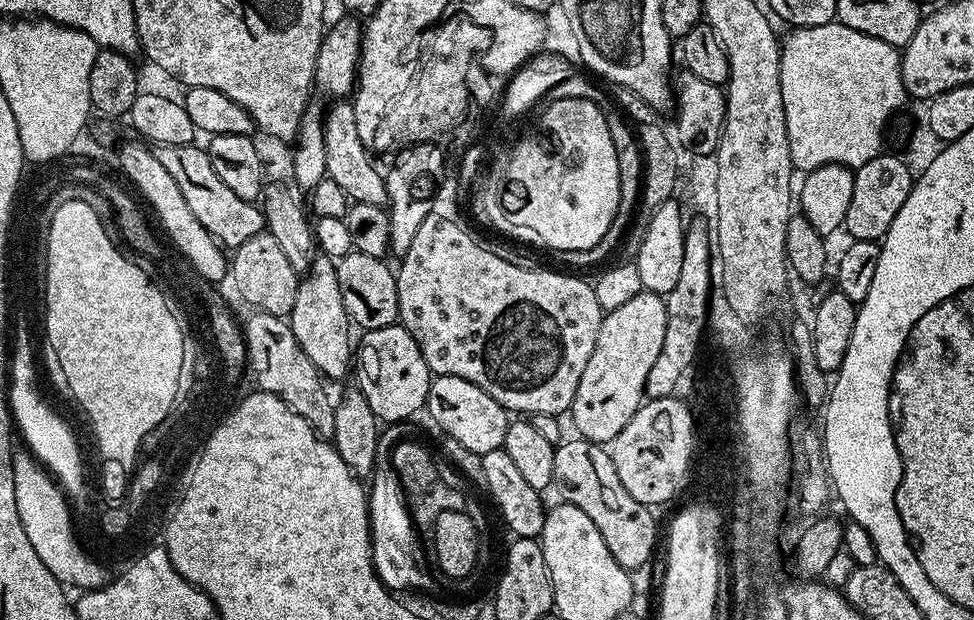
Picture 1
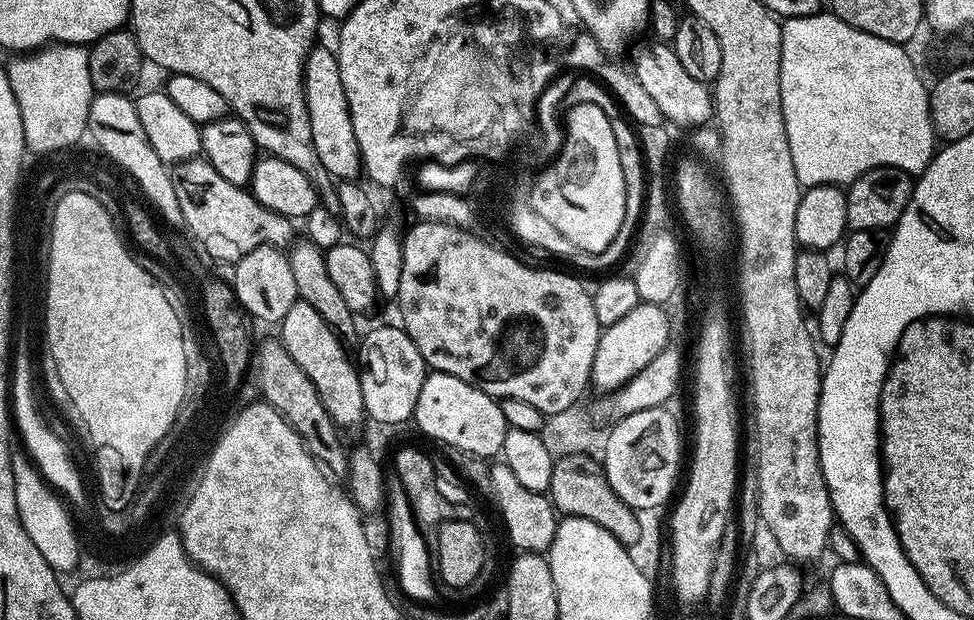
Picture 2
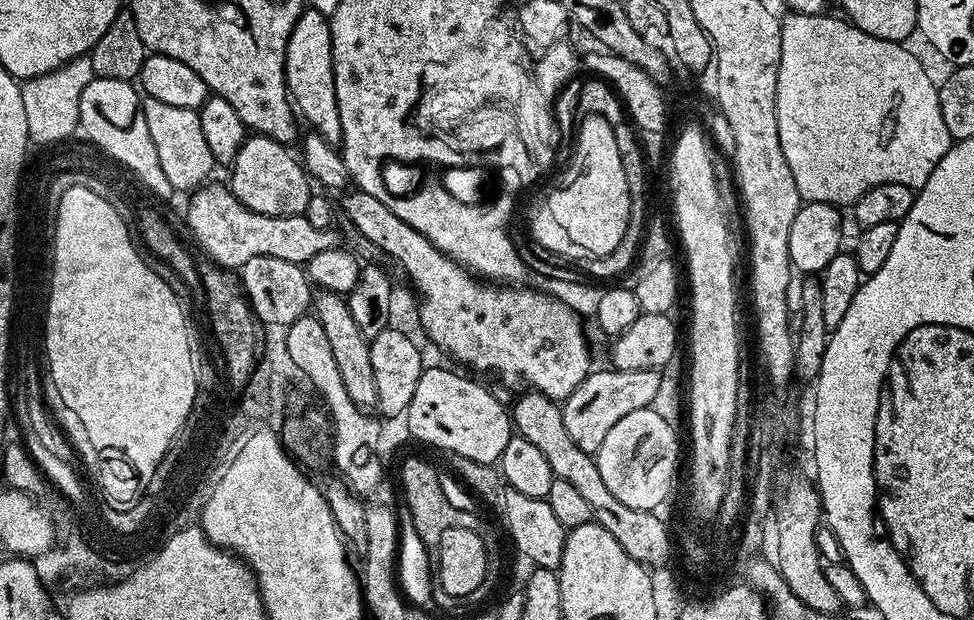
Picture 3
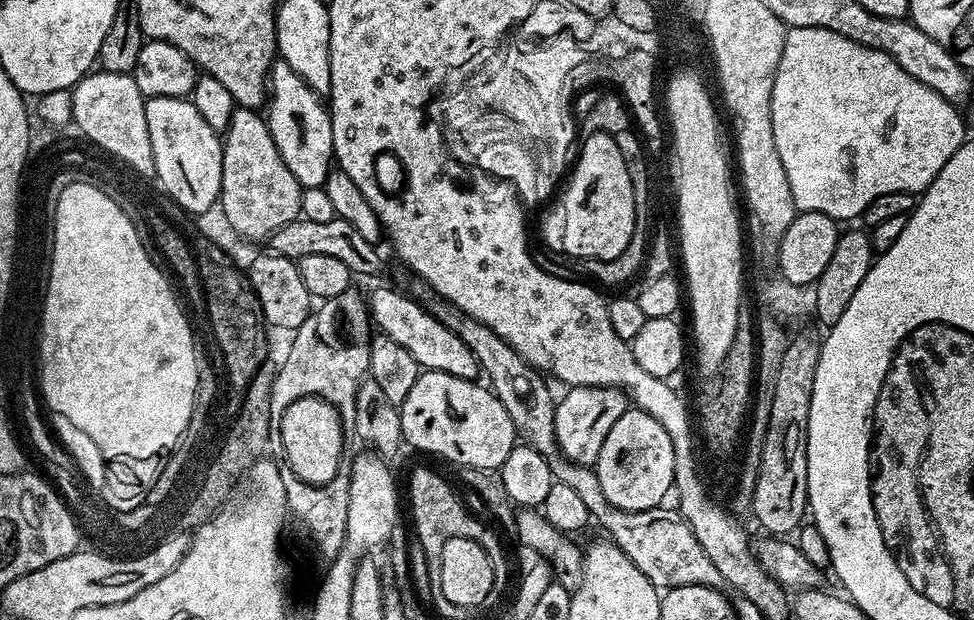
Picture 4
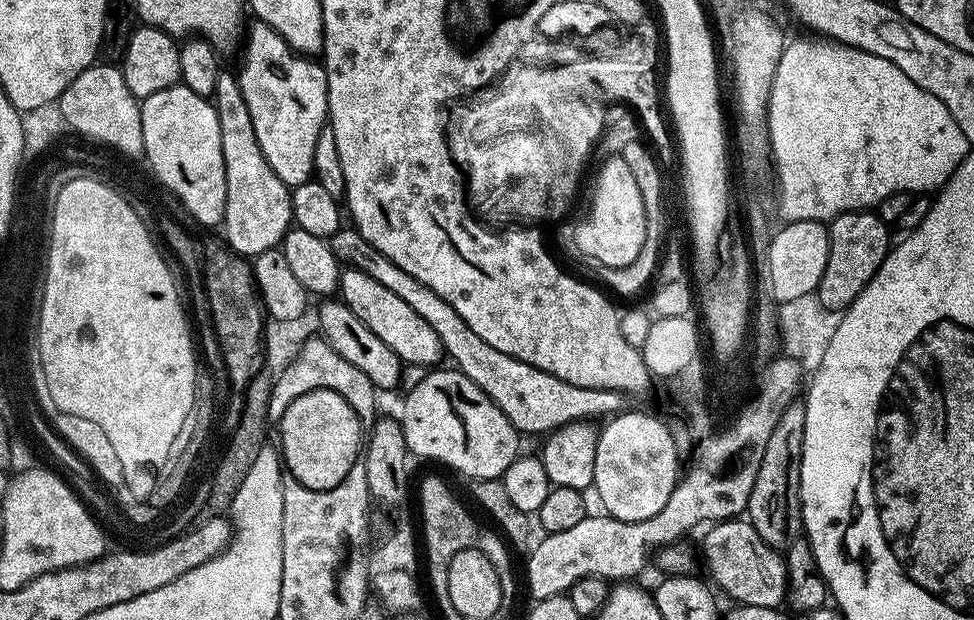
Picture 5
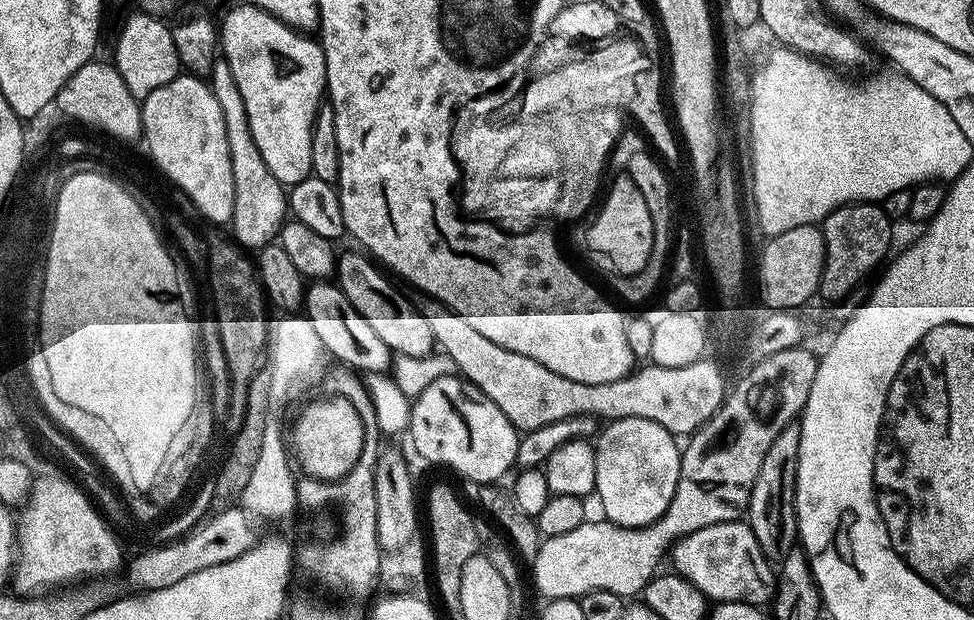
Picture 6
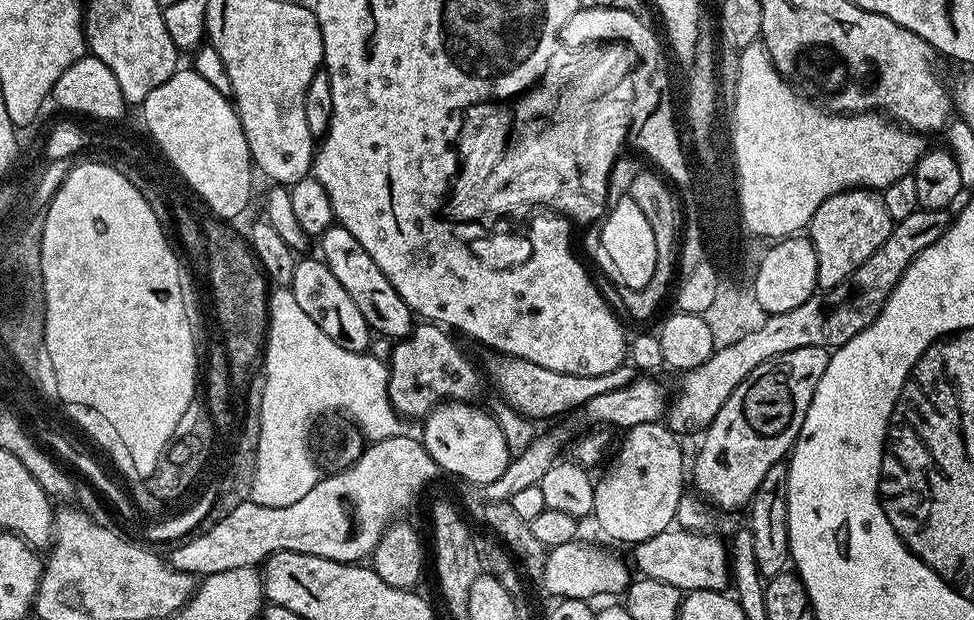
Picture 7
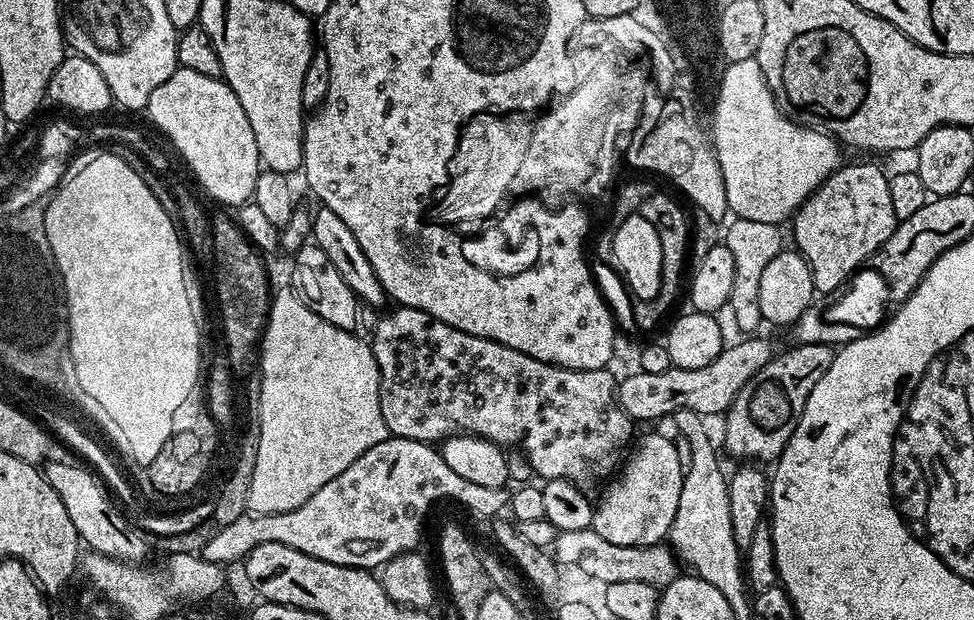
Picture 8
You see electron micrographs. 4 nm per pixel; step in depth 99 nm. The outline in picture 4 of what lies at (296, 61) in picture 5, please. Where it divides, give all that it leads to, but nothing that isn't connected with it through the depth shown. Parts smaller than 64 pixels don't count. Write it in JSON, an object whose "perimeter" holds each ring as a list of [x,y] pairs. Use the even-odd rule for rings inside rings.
{"perimeter":[[[273,59],[268,70],[266,119],[270,138],[286,162],[286,170],[298,178],[301,189],[323,188],[334,166],[332,151],[332,113],[321,96],[311,88],[286,62]]]}

